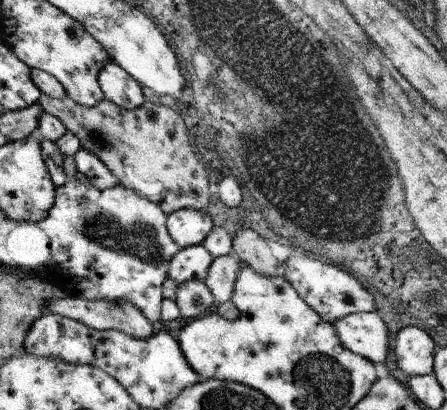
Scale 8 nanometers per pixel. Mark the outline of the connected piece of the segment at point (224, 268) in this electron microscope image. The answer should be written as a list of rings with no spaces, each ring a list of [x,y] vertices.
[[[234,255],[214,258],[210,270],[207,272],[207,287],[214,293],[218,305],[228,302],[232,298],[242,260]]]

